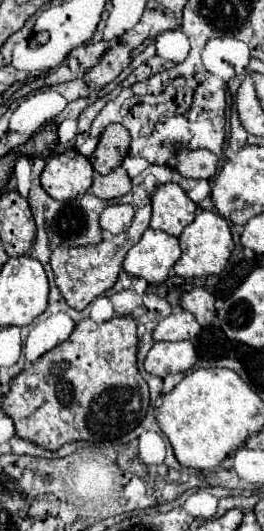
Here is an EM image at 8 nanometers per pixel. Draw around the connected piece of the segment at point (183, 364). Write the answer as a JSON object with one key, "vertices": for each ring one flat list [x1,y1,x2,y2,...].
{"vertices":[[189,340,183,342,155,342,145,358,145,370,153,376,165,378,169,374,187,372,197,362,195,348]]}

